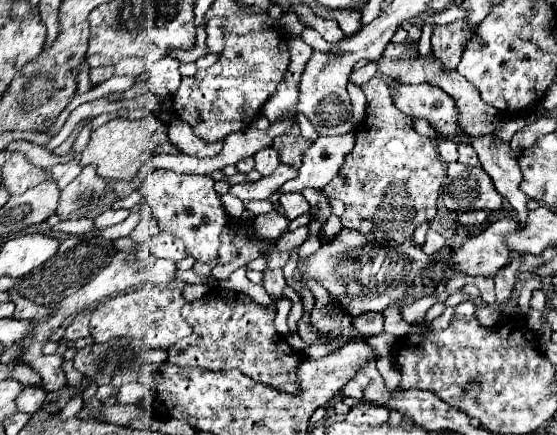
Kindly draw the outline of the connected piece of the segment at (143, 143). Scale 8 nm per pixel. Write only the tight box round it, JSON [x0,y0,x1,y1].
[81,115,179,181]

